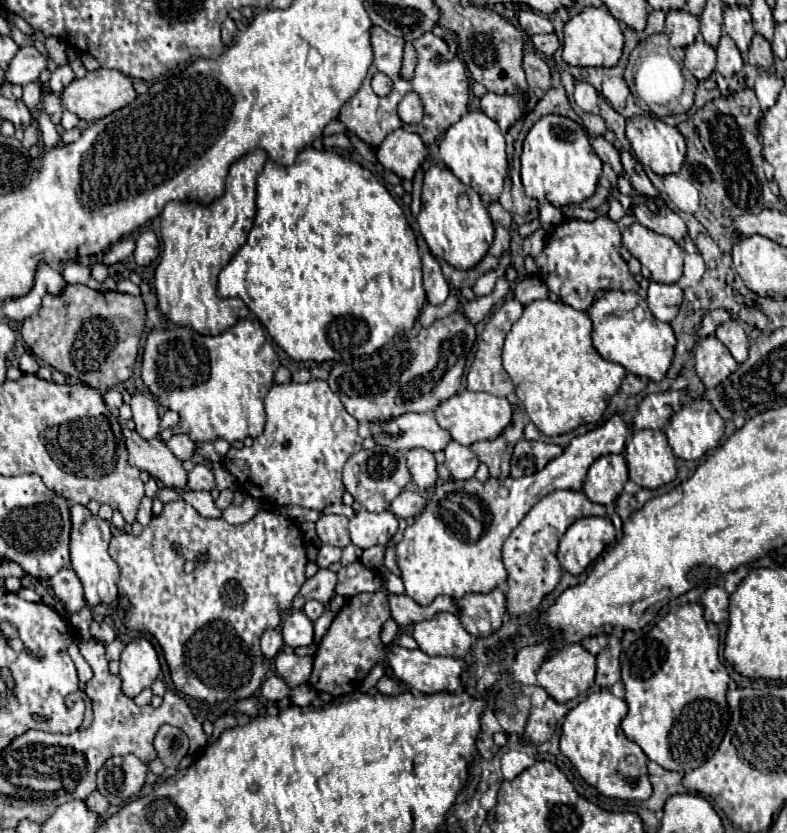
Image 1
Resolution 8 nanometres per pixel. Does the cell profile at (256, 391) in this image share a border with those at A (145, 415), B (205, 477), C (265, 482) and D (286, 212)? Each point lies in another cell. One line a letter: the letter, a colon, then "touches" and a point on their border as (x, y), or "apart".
A: touches (152, 396)
B: apart
C: touches (264, 410)
D: touches (265, 330)

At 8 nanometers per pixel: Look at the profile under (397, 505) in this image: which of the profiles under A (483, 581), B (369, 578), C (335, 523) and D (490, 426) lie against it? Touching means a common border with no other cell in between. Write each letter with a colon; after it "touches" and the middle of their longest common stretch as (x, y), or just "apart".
A: touches (422, 509)
B: apart
C: apart
D: apart

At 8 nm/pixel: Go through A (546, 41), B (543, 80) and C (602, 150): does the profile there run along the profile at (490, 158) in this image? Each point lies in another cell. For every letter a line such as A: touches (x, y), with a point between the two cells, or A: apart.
A: apart
B: apart
C: apart

